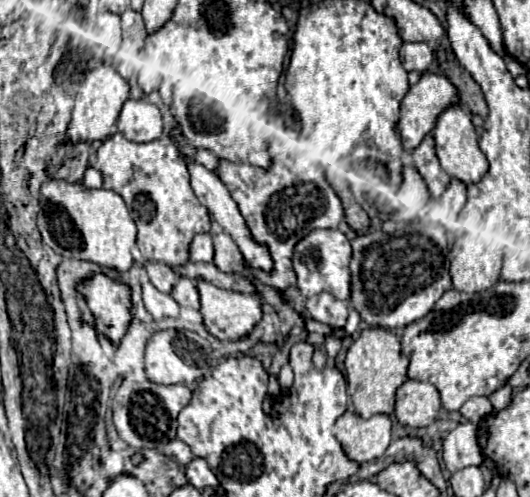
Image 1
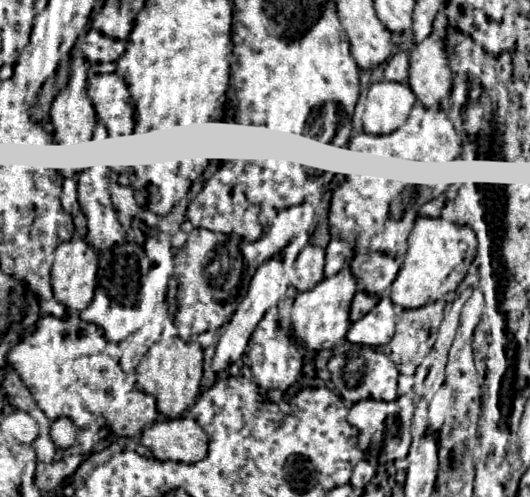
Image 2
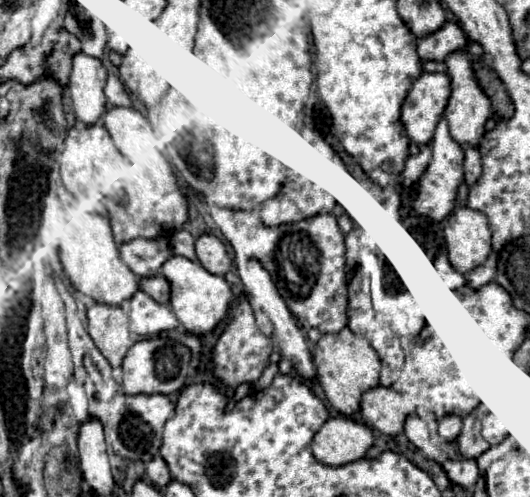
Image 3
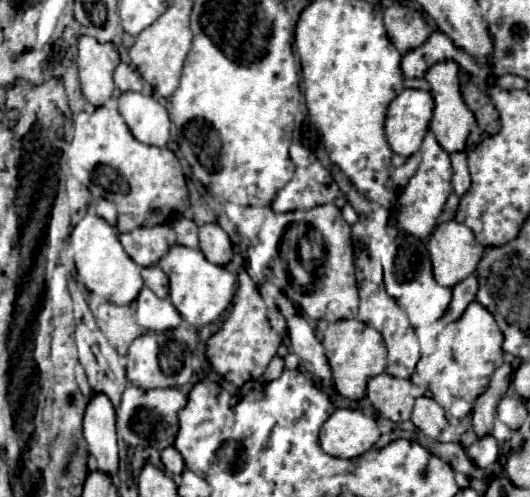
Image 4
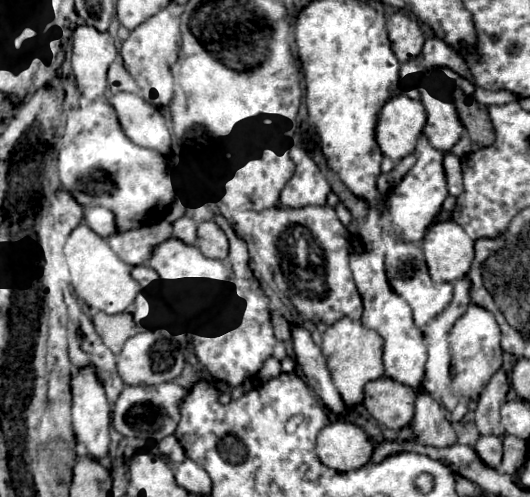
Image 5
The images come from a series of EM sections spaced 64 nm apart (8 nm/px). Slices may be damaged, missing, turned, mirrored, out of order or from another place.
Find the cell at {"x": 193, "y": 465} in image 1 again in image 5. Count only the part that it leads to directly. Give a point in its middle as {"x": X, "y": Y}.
{"x": 190, "y": 476}

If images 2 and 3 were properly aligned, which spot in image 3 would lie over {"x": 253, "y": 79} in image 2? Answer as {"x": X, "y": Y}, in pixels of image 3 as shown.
{"x": 290, "y": 79}

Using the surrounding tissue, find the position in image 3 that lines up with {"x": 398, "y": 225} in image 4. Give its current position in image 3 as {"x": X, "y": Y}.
{"x": 411, "y": 211}

